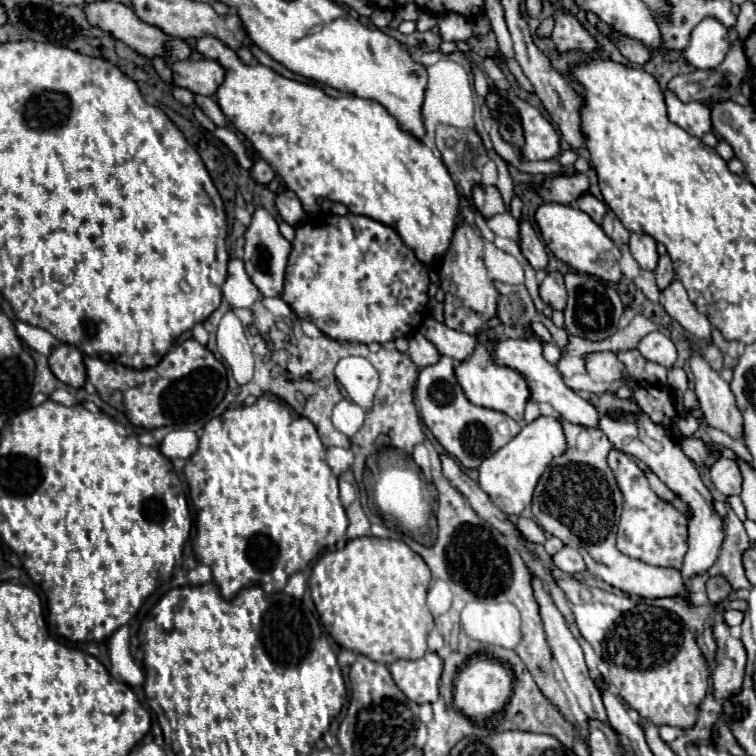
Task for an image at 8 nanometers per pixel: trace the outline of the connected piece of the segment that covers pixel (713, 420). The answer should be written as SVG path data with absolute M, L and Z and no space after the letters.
M693 348L691 370L695 376L695 394L699 398L705 422L711 428L729 434L733 440L743 440L743 416L735 404L735 396L719 372L705 362L699 348Z

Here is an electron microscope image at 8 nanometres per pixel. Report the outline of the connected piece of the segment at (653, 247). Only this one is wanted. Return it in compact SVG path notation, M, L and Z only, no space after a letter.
M631 234L629 250L643 270L655 270L659 262L657 242L647 234Z

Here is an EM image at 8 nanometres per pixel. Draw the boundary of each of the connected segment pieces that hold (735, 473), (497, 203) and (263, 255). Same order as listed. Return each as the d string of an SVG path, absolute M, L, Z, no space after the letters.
M721 458L711 466L711 480L725 496L739 496L743 488L743 474L735 460Z
M475 186L473 200L483 218L493 218L493 216L505 212L505 204L495 186Z
M255 208L253 220L245 232L243 262L245 262L245 270L251 278L251 282L259 288L261 296L279 296L281 294L289 252L291 252L291 244L281 236L281 232L277 228L277 220L265 208Z

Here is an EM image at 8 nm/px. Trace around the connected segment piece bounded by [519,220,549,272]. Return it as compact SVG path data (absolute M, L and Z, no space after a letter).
M523 220L523 222L519 224L519 232L521 232L521 242L519 242L521 252L523 252L523 256L529 260L529 264L533 266L533 270L537 270L537 272L539 272L539 270L547 270L549 258L547 258L547 252L545 252L545 246L543 246L543 242L537 238L533 226Z

